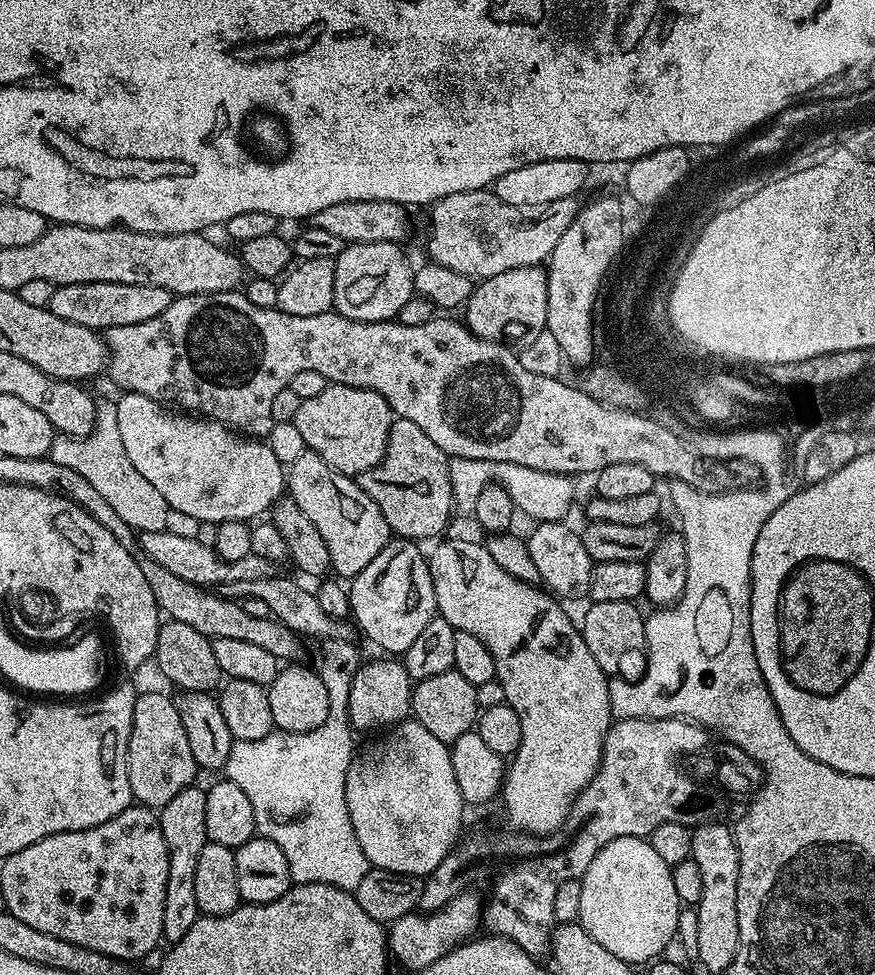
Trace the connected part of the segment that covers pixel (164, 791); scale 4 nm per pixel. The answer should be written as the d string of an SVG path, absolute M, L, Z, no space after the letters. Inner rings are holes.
M143 692L137 695L134 702L134 718L130 730L128 743L128 777L133 801L139 802L143 807L159 810L175 798L180 791L193 787L192 780L198 775L194 762L194 754L190 754L190 742L186 739L186 729L182 727L182 718L178 718L178 706L175 699L164 692Z

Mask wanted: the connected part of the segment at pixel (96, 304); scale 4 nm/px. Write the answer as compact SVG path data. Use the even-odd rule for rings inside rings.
M90 282L89 284L62 284L54 290L54 298L50 298L48 309L58 318L66 318L66 322L78 322L78 326L86 326L97 330L107 330L114 326L134 326L138 322L150 322L150 318L158 318L166 306L172 304L172 293L162 290L162 286L138 286L126 282Z

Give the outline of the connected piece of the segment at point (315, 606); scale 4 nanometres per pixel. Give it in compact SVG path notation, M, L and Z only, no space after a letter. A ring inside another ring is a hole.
M277 574L270 578L258 578L258 582L226 582L219 585L218 591L220 596L227 600L243 602L253 596L258 598L258 602L266 602L269 613L275 619L282 621L293 632L303 634L305 637L320 636L321 641L351 641L353 639L354 628L347 619L336 620L330 614L326 614L326 610L322 610L322 606L318 602L315 591L307 592L306 589L300 588L298 581L291 580L290 577L283 576L283 574Z

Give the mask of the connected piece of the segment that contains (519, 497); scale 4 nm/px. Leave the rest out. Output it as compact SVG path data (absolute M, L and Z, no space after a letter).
M453 456L448 461L448 473L450 474L452 502L457 513L471 514L478 502L478 494L482 494L482 490L486 490L489 484L501 480L502 487L514 502L517 513L525 512L532 522L563 521L564 516L569 515L570 509L564 505L565 473L563 472L543 472L542 470L530 470L530 466L518 466L510 462Z

